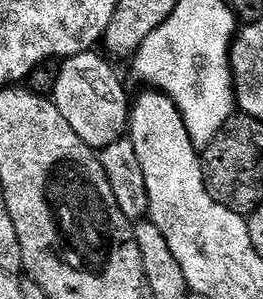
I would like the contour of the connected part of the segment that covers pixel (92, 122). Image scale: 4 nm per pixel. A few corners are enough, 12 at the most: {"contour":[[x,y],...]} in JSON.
{"contour":[[94,50],[61,61],[52,99],[89,148],[127,135],[132,100]]}

